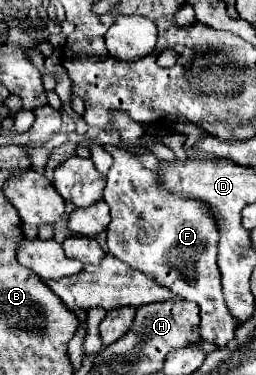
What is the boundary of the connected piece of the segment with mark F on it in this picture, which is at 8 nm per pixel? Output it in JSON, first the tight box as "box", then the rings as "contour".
{"box":[103,147,239,347],"contour":[[[113,147],[111,155],[113,165],[103,193],[103,199],[111,207],[111,223],[107,227],[109,253],[133,269],[147,273],[155,283],[171,289],[177,297],[197,303],[201,307],[201,339],[225,347],[239,321],[229,315],[223,299],[217,267],[219,229],[209,207],[203,201],[163,191],[157,185],[155,173],[139,163],[135,151]]]}

